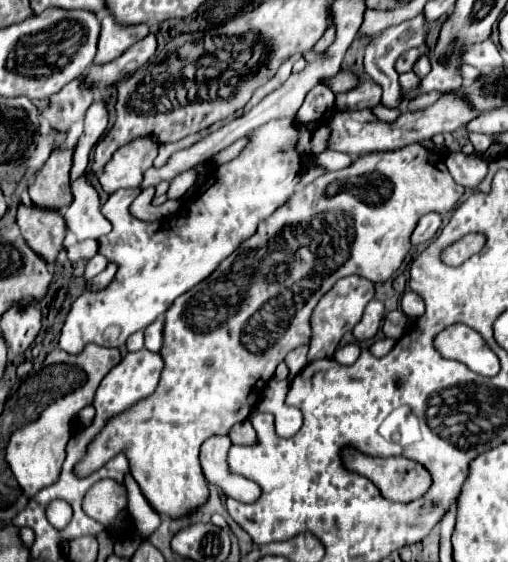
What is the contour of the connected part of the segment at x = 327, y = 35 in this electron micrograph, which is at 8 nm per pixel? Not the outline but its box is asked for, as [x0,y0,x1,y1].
[313,25,335,51]

